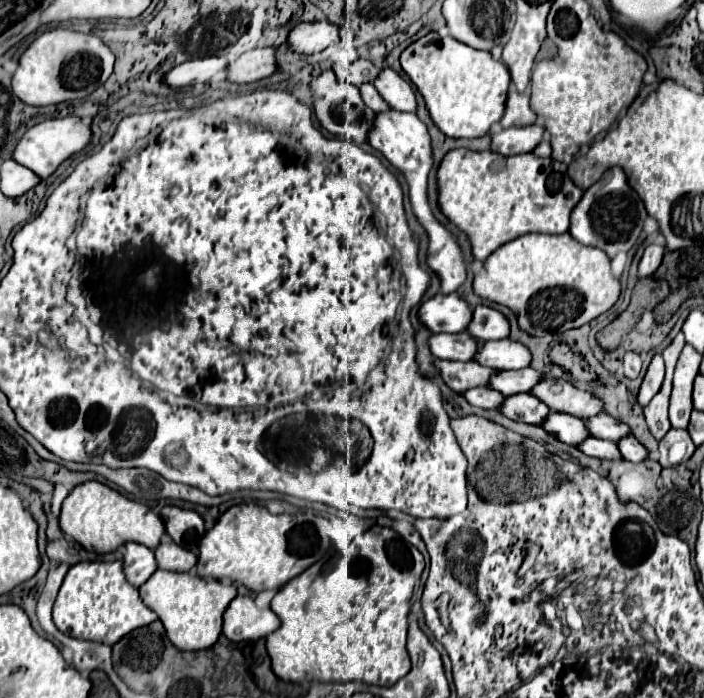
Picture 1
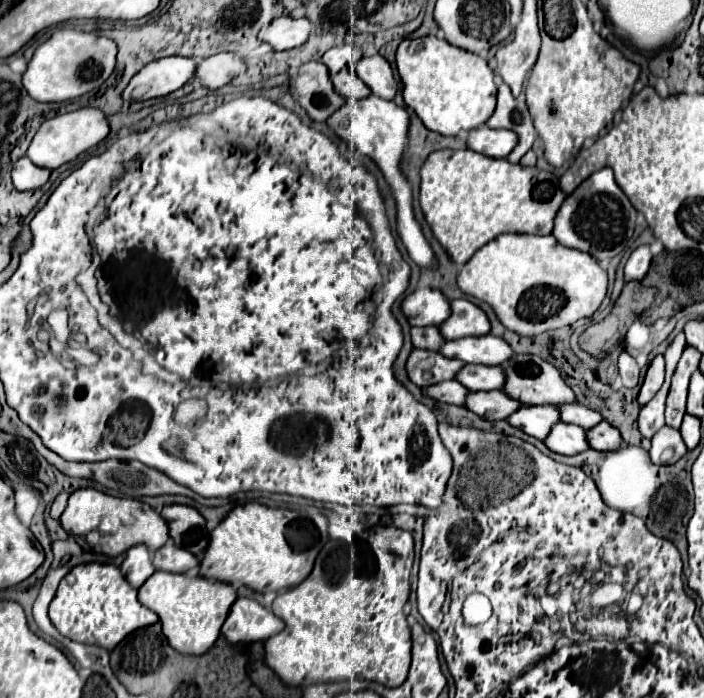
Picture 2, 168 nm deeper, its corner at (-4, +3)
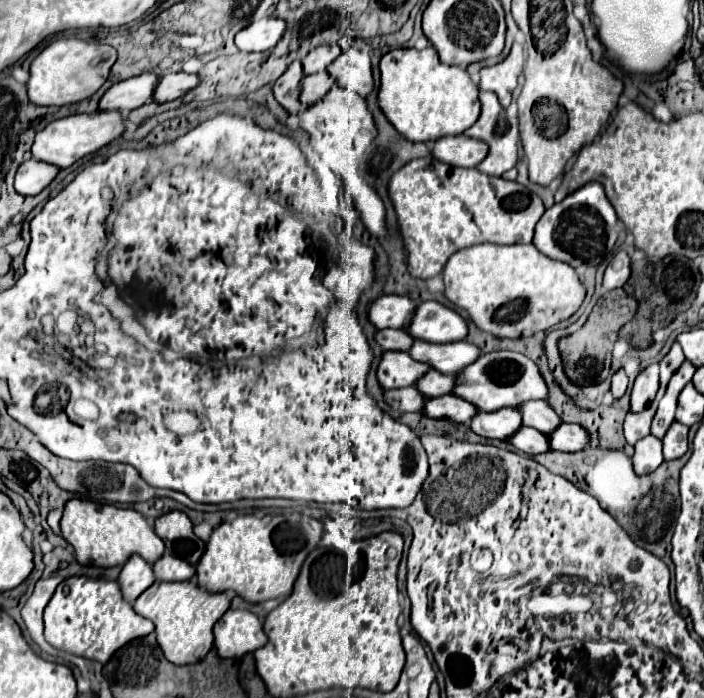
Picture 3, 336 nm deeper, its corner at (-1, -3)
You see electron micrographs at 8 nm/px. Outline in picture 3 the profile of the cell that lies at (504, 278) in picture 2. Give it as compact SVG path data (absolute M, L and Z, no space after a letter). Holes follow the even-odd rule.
M480 244L450 256L444 268L446 298L464 308L476 326L498 338L526 338L568 320L584 302L586 286L566 262L542 256L534 244Z

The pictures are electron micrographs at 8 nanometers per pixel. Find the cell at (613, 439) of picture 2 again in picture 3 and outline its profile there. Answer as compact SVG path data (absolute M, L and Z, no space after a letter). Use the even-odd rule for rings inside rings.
M560 424L560 428L550 434L550 446L562 452L580 452L590 446L590 434L580 424Z

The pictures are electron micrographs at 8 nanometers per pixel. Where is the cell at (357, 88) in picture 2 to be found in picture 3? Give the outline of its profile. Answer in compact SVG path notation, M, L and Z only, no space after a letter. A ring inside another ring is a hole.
M318 72L318 74L312 74L312 76L304 76L304 80L302 80L302 100L306 104L316 104L334 86L338 86L338 84L328 72Z

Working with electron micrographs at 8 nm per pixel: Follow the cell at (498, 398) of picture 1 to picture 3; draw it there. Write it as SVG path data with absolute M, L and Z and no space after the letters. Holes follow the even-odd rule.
M398 388L398 390L386 390L386 400L402 410L402 412L420 412L422 404L426 404L426 396L418 394L418 388Z

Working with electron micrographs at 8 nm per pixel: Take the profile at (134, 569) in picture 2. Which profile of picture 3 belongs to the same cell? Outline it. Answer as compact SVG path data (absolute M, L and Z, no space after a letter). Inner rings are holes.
M138 554L130 556L128 562L122 566L122 572L118 576L120 590L128 602L134 602L148 586L154 584L154 572L152 566Z

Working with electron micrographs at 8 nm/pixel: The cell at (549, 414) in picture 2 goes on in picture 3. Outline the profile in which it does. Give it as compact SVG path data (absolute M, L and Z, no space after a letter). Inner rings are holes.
M500 408L496 412L480 412L472 418L470 428L486 438L506 440L522 426L522 414L516 408Z

